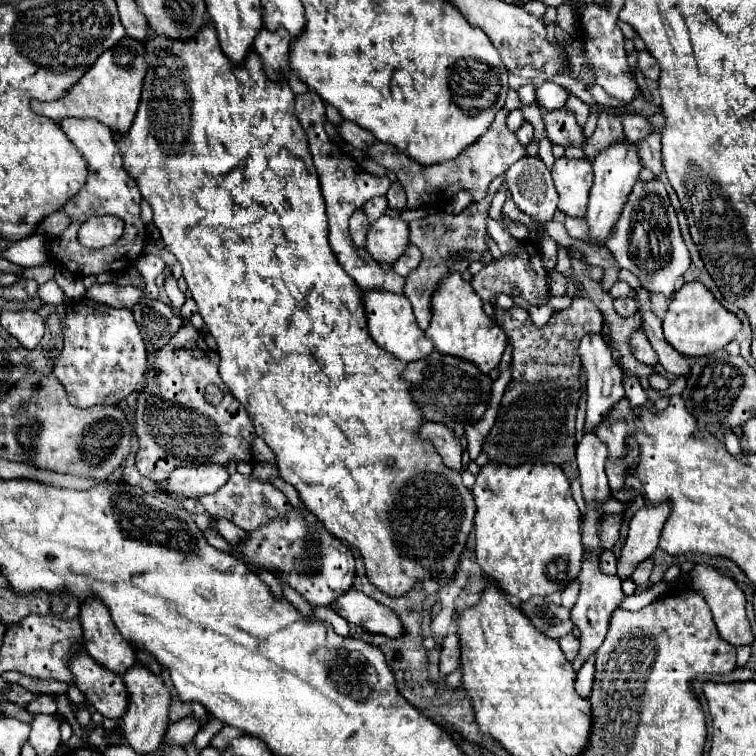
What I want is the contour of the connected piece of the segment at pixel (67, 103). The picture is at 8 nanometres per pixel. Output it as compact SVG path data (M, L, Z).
M122 37L120 43L112 47L112 51L104 51L104 55L98 57L94 67L86 71L86 75L76 83L76 87L70 89L70 93L60 101L32 101L32 111L44 117L54 119L60 123L66 117L92 117L110 127L114 133L128 133L138 105L140 105L140 93L144 75L148 71L148 63L144 61L144 45L132 37Z

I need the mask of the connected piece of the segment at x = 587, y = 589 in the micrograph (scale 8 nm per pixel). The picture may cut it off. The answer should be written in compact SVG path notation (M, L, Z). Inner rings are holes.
M584 549L582 553L582 571L580 571L580 597L572 609L572 621L576 623L576 627L580 629L580 655L584 659L588 659L604 641L606 631L608 631L608 619L610 613L620 605L620 601L624 599L624 593L620 591L620 577L610 577L604 575L598 569L598 561L600 555L588 555L588 549Z

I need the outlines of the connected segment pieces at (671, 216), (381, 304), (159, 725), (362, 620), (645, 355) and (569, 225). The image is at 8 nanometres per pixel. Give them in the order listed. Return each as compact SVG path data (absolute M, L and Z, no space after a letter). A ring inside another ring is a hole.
M660 179L636 181L606 247L618 261L618 267L632 271L642 281L644 289L662 295L674 293L676 279L690 267L690 251L680 235L676 211Z
M368 291L368 293L364 293L364 307L366 307L368 331L370 331L372 339L382 349L392 353L396 359L400 359L404 363L412 363L412 361L426 359L434 351L432 339L428 339L424 335L424 331L418 327L416 317L412 313L412 305L408 303L408 299L404 295L394 295L394 293L386 293L386 291Z
M134 663L134 667L130 667L124 675L122 681L126 685L128 691L128 707L124 711L122 717L122 731L124 731L124 739L126 743L140 755L152 753L156 751L162 741L164 741L164 733L168 729L168 707L170 707L170 693L164 687L162 679L158 675L154 675L150 669L146 669L142 663Z
M350 589L340 597L340 607L338 605L332 607L350 625L360 625L370 633L386 635L390 639L398 639L400 635L404 635L404 625L400 617L392 609L364 595L362 591Z
M638 329L638 331L634 331L632 333L632 353L634 353L634 357L640 361L640 363L644 363L644 365L656 365L658 363L658 359L656 359L656 353L654 353L654 349L652 349L652 345L650 345L650 341L648 341L648 337L644 335L644 331L642 329Z
M566 217L564 221L566 231L570 233L570 237L574 239L588 239L588 225L584 223L584 219L576 219L576 217Z

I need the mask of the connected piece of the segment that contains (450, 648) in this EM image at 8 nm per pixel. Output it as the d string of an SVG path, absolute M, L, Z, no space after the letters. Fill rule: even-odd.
M452 631L444 639L444 649L442 649L442 661L440 661L440 673L450 675L456 671L460 665L460 641L458 635Z

